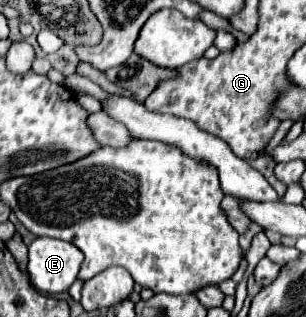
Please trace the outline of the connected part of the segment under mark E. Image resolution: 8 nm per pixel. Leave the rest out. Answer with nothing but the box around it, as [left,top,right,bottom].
[27,236,83,294]

